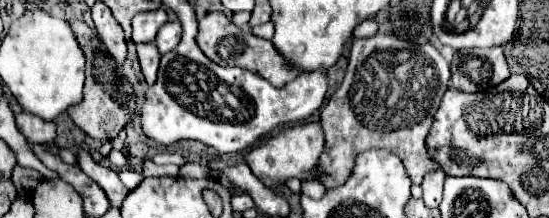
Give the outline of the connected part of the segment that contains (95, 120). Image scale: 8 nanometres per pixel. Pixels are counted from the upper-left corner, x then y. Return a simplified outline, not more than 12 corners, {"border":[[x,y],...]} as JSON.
{"border":[[71,22],[87,56],[83,102],[67,114],[93,140],[113,140],[137,114],[133,86]]}

